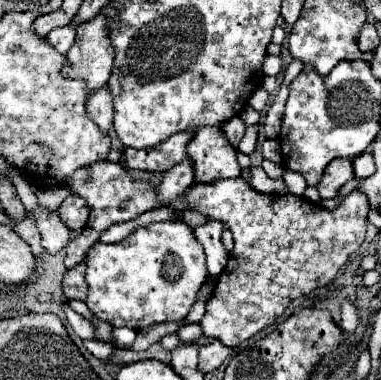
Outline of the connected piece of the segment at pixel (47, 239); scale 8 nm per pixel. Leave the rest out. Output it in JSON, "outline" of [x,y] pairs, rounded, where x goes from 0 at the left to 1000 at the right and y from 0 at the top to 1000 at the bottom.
{"outline":[[[97,547],[87,563],[71,563],[97,584],[108,611],[108,647],[118,668],[150,668],[186,632],[186,605],[160,584],[150,558],[129,558],[118,547]]]}

